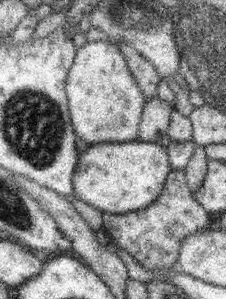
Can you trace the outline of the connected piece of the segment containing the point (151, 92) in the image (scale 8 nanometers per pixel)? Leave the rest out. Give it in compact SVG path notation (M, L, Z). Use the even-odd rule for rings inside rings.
M115 43L121 50L121 53L127 60L127 65L133 74L133 77L137 80L141 93L145 95L145 99L153 99L157 96L159 91L158 83L163 80L163 77L159 77L155 66L149 63L136 49L133 49L129 44Z

